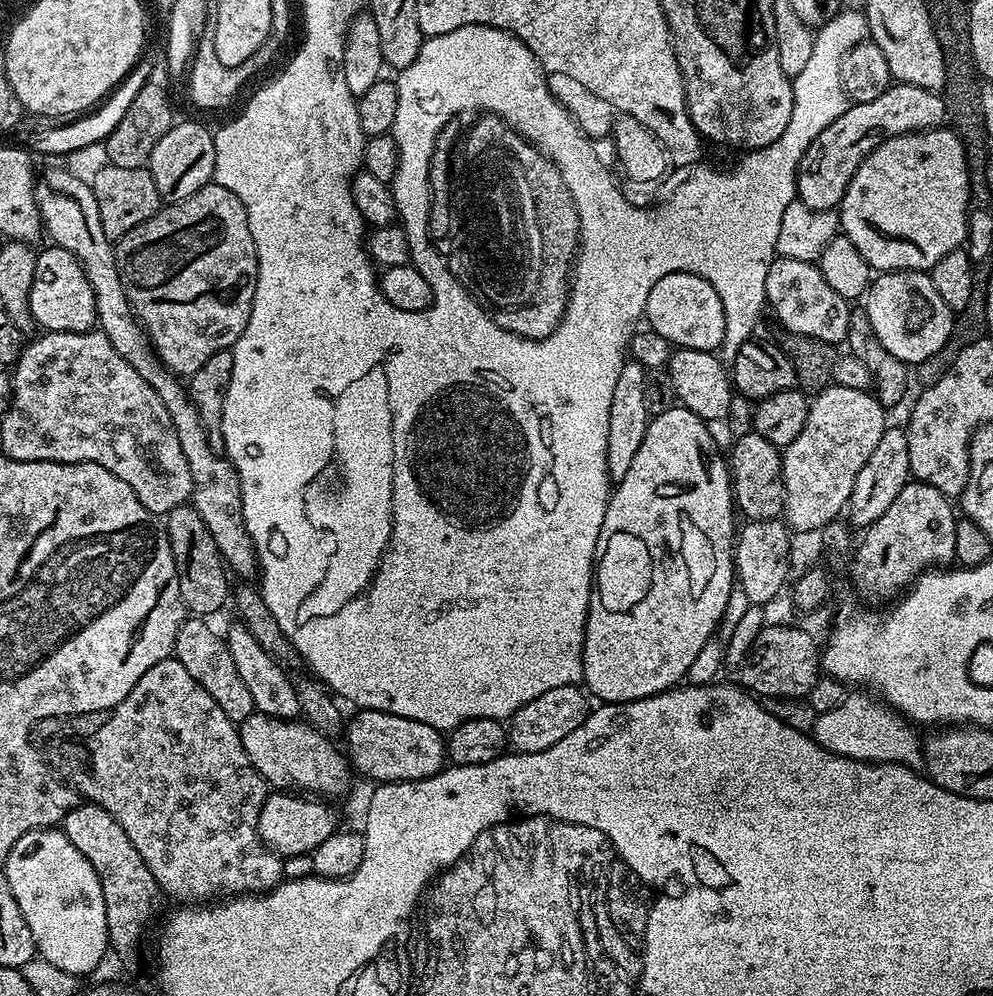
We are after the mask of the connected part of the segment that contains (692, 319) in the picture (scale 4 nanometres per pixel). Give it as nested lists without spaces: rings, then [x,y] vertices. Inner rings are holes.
[[[675,272],[658,278],[654,290],[650,290],[650,298],[646,298],[644,316],[647,327],[662,334],[669,344],[699,352],[716,352],[723,342],[723,331],[728,328],[718,290],[710,286],[707,278],[692,272]]]

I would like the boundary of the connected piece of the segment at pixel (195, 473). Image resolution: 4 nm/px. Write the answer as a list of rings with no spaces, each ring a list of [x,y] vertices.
[[[48,168],[44,176],[42,172],[36,185],[36,204],[40,207],[43,231],[52,239],[49,241],[57,248],[70,250],[70,254],[84,268],[96,299],[96,323],[99,331],[110,338],[110,346],[114,346],[114,350],[118,350],[118,354],[122,354],[122,358],[126,358],[126,362],[130,362],[130,366],[134,366],[134,370],[138,370],[138,374],[142,374],[142,378],[146,378],[146,382],[154,386],[158,398],[162,398],[162,406],[166,406],[170,422],[174,422],[174,434],[178,434],[182,454],[186,454],[186,462],[190,462],[190,503],[198,510],[198,514],[202,514],[221,558],[233,577],[240,576],[236,578],[244,582],[251,581],[257,575],[258,561],[256,548],[244,525],[242,490],[236,468],[228,461],[227,455],[215,452],[210,446],[204,423],[187,387],[182,383],[181,377],[171,372],[157,358],[151,338],[132,312],[116,265],[113,241],[106,238],[106,230],[102,230],[102,218],[98,218],[98,202],[94,202],[91,183],[85,177],[83,180],[82,177],[75,176],[68,168]]]

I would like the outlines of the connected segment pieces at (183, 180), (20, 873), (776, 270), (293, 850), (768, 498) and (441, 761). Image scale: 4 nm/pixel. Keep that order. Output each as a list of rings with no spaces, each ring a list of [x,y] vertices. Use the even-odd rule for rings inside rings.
[[[188,120],[185,124],[173,123],[172,129],[154,146],[147,162],[152,171],[154,186],[158,186],[161,201],[171,202],[190,198],[202,186],[206,186],[214,176],[214,142],[215,135],[207,132],[200,124]]]
[[[59,827],[22,834],[2,865],[2,874],[10,882],[18,910],[22,910],[26,926],[30,926],[30,934],[34,934],[39,959],[58,966],[58,970],[66,970],[66,974],[83,978],[103,962],[104,955],[109,955],[102,882],[98,882],[98,874],[86,854]]]
[[[785,256],[773,260],[766,274],[766,304],[770,312],[780,319],[784,332],[809,336],[833,346],[843,345],[847,341],[852,317],[849,301],[843,300],[828,285],[813,261]]]
[[[292,790],[269,791],[258,822],[260,841],[281,858],[311,854],[315,848],[322,846],[322,842],[326,842],[326,838],[330,838],[330,834],[338,830],[336,812],[328,804],[331,803],[308,794],[297,794]]]
[[[754,430],[731,441],[730,475],[735,507],[745,521],[775,520],[784,510],[784,479],[781,449],[775,448]]]
[[[360,710],[357,716],[347,721],[346,739],[348,748],[346,756],[351,767],[356,768],[364,776],[376,780],[372,782],[399,782],[401,780],[425,780],[440,771],[446,764],[446,740],[441,729],[426,726],[426,722],[414,722],[410,718],[402,718],[398,714],[385,712],[369,712]]]

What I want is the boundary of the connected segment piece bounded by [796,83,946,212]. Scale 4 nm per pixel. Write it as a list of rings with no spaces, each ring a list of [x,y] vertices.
[[[893,83],[873,101],[861,104],[853,103],[841,116],[834,118],[834,122],[830,122],[830,126],[826,126],[826,130],[822,130],[822,134],[818,134],[818,138],[814,138],[814,142],[810,142],[796,175],[798,199],[810,210],[830,212],[839,209],[842,198],[846,194],[846,186],[850,186],[850,178],[854,178],[858,166],[862,166],[862,162],[868,157],[868,154],[873,152],[883,140],[889,140],[907,132],[925,132],[931,128],[939,128],[945,123],[945,120],[946,113],[941,93],[922,90],[922,86]]]

